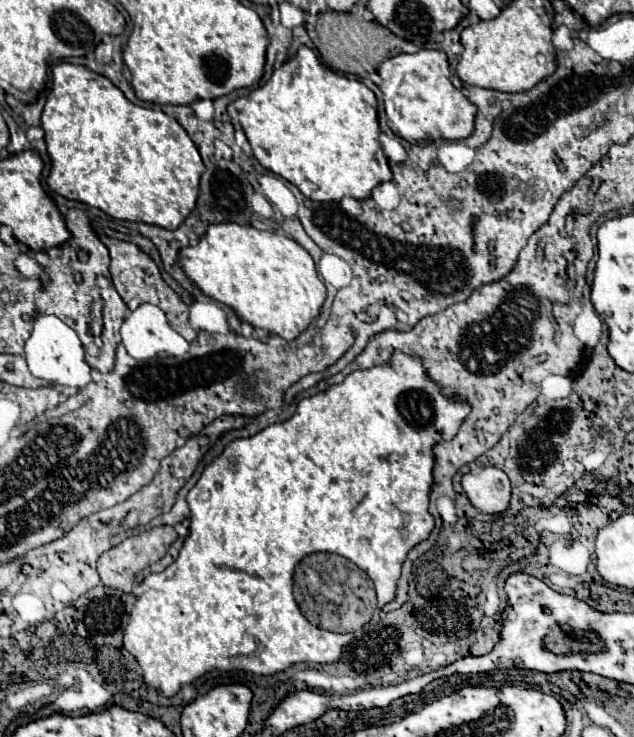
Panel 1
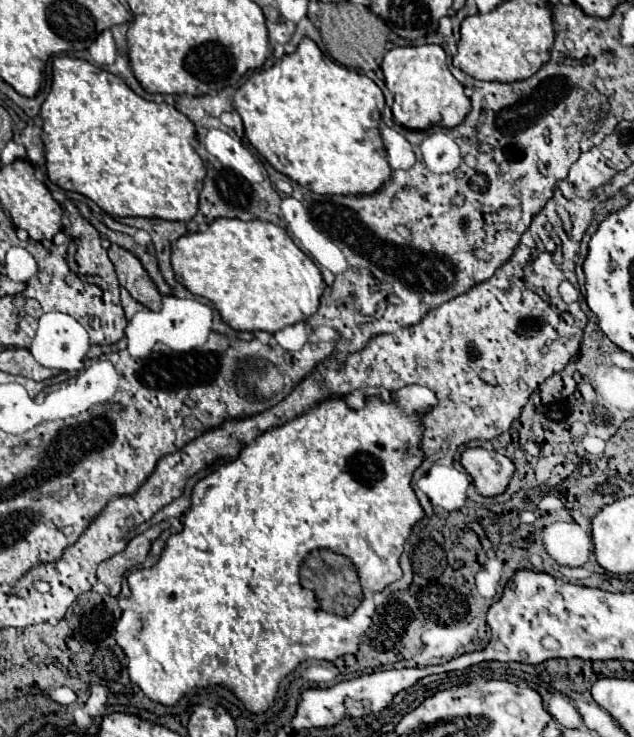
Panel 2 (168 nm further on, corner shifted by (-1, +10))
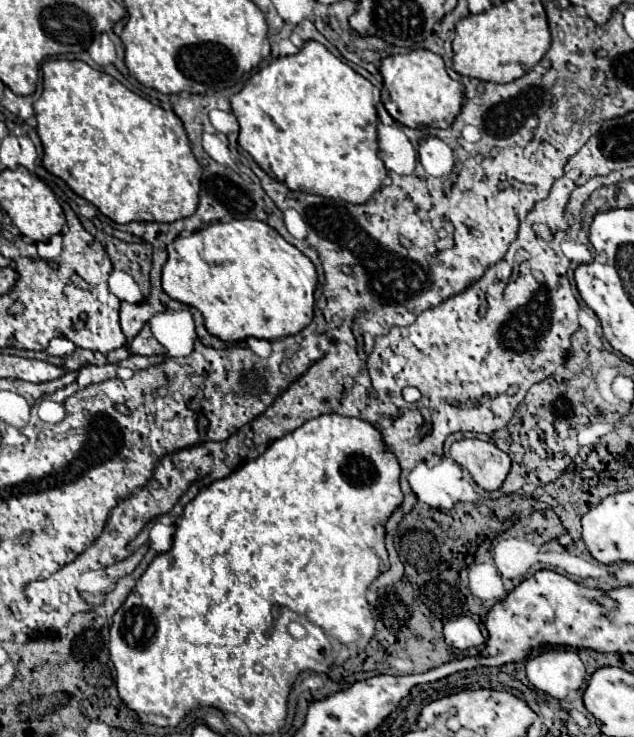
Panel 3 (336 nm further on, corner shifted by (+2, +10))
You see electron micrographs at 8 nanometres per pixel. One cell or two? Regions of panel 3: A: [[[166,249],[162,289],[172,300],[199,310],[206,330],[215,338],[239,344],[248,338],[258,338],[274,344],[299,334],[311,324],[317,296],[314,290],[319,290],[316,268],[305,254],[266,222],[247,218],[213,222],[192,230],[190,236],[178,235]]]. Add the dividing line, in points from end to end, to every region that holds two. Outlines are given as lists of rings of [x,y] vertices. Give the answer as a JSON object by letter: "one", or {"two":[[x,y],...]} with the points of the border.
{"A":"one"}

